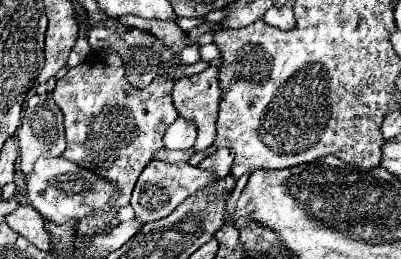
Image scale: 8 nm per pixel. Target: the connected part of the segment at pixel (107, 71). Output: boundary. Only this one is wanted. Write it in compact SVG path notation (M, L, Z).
M102 53L96 59L86 59L82 65L70 69L62 79L58 79L52 97L64 113L66 127L66 151L64 159L92 169L96 175L112 181L124 195L114 203L116 209L102 213L96 211L92 217L78 223L78 235L94 235L110 225L116 211L130 203L130 193L142 169L148 165L152 155L160 151L162 135L166 127L178 117L172 105L172 83L174 79L164 79L158 75L148 87L136 89L128 83L122 59L116 53Z

